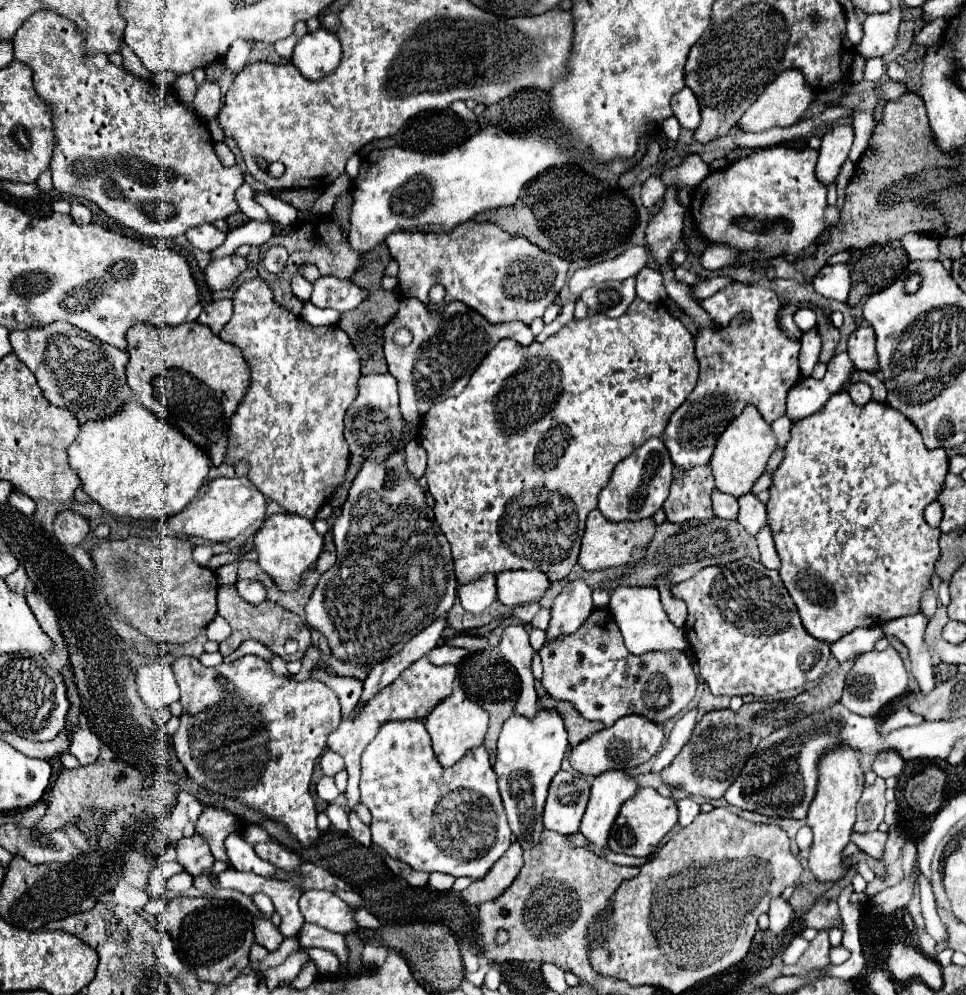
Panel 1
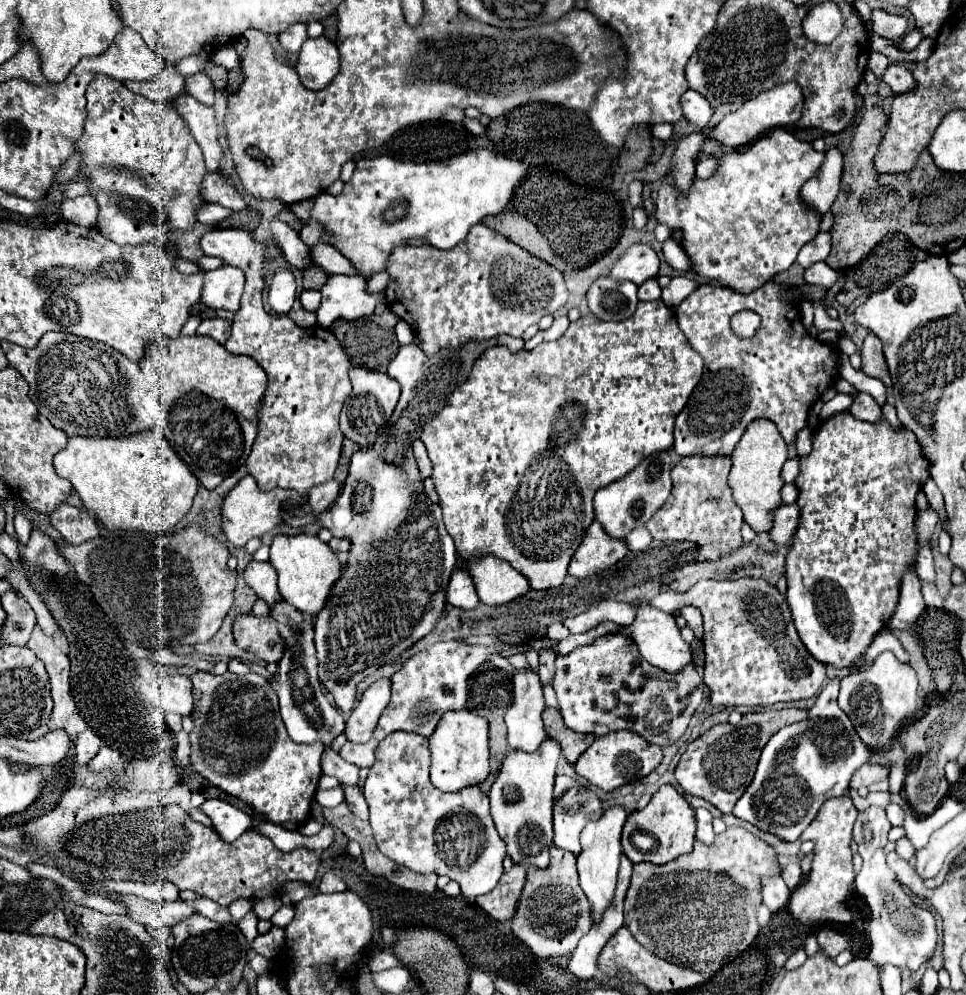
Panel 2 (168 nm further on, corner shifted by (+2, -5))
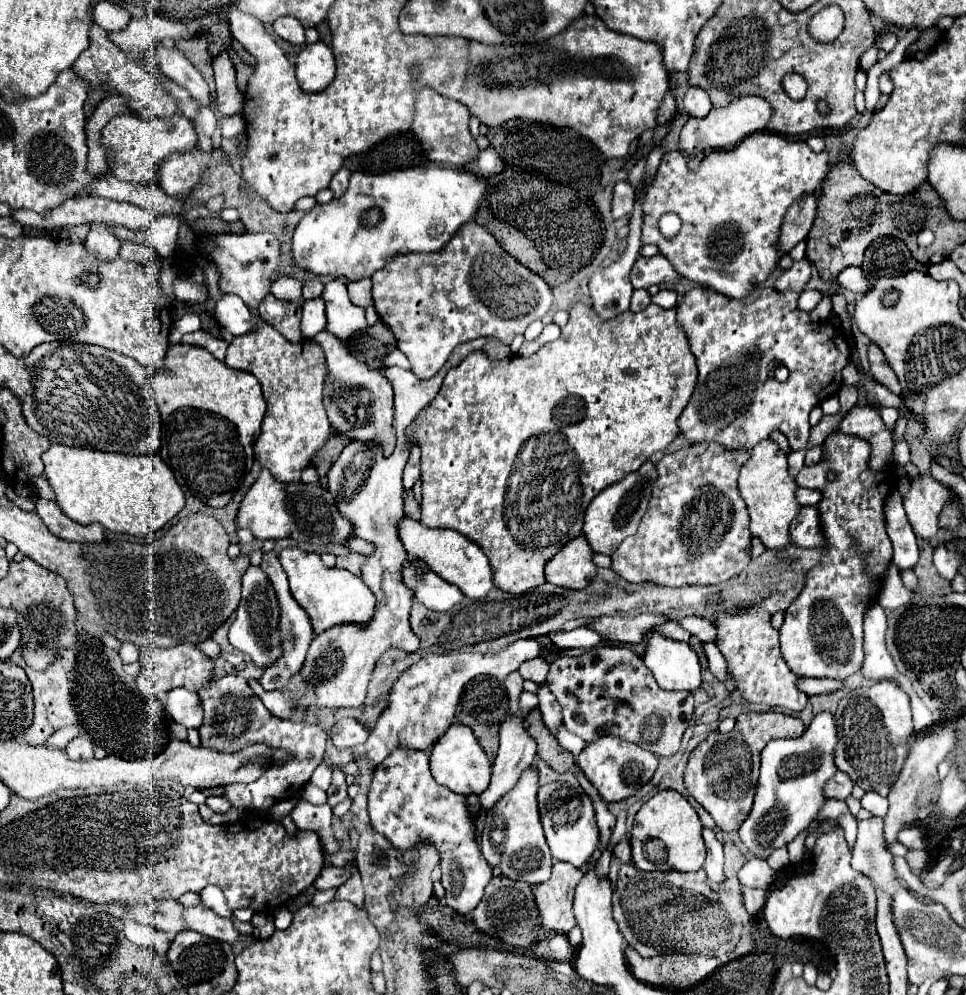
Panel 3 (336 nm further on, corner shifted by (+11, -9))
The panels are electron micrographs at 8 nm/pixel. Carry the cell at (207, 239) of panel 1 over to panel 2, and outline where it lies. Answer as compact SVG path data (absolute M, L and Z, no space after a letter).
M212 229L204 233L200 241L206 255L218 257L224 260L226 265L240 267L246 275L244 295L242 295L242 307L234 315L232 323L232 335L226 341L226 349L234 355L248 355L258 361L258 365L268 375L268 389L262 399L260 409L260 425L258 425L258 437L252 447L252 453L246 461L250 475L258 479L258 485L262 489L294 489L302 495L308 495L308 489L320 483L326 483L334 477L340 449L342 449L342 431L338 427L338 415L344 405L344 399L350 395L350 379L348 379L348 367L350 359L344 353L342 345L336 341L336 337L330 333L330 329L324 327L308 327L300 329L292 319L268 315L264 311L262 303L262 291L264 291L264 279L262 279L262 267L264 267L264 253L268 253L268 247L264 243L258 243L252 239L252 233L242 229Z

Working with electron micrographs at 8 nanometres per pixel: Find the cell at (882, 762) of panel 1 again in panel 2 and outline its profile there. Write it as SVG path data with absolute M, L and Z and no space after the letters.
M862 765L850 781L850 789L858 789L858 787L870 787L876 781L888 779L888 769L880 767L880 765Z

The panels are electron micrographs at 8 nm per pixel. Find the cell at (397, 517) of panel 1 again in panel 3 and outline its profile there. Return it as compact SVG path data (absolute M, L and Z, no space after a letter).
M483 337L475 341L467 341L459 345L451 357L447 359L447 365L431 379L417 379L411 371L401 367L387 367L383 371L385 379L393 385L395 391L395 405L393 405L393 429L397 435L397 443L391 455L383 453L383 447L377 441L351 441L339 455L339 459L333 463L333 467L327 473L329 479L329 491L335 499L335 507L339 513L353 525L351 535L365 539L375 545L375 551L365 557L365 563L361 565L361 579L363 583L373 591L377 605L371 621L367 625L335 625L319 635L315 635L307 659L303 663L301 673L287 685L283 691L265 691L259 681L249 681L255 695L265 703L265 707L275 713L277 717L297 721L299 713L295 709L305 709L309 705L315 707L359 707L365 701L367 683L371 677L371 671L375 669L375 663L381 659L383 653L389 649L401 649L405 653L413 653L419 649L419 639L411 631L409 625L409 611L413 605L415 591L409 589L403 583L403 569L405 565L415 565L421 571L427 571L425 561L411 557L403 541L399 541L399 523L403 521L405 505L403 505L403 485L401 485L401 473L403 465L409 457L409 439L405 437L407 425L417 417L417 413L435 399L435 395L441 389L441 383L447 375L447 371L455 365L459 365L465 355L469 355L475 349L489 349L493 359L505 359L511 355L511 347L505 345L499 339Z

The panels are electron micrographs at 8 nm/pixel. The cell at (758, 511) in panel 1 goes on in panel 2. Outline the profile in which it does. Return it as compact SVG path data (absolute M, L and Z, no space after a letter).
M782 505L774 511L774 527L770 531L770 539L778 545L790 545L792 533L796 533L796 525L800 521L800 507L794 505Z

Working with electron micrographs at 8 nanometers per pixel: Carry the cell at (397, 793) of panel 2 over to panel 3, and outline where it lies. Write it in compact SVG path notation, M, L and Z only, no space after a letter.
M395 747L373 771L367 793L367 811L371 817L371 827L381 833L391 847L407 851L417 849L419 845L433 845L437 849L441 855L445 903L451 909L467 913L477 907L483 897L483 889L493 877L493 867L487 865L481 855L477 827L465 797L451 793L447 787L433 781L429 775L427 751Z

